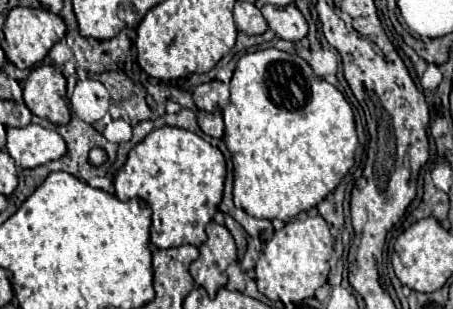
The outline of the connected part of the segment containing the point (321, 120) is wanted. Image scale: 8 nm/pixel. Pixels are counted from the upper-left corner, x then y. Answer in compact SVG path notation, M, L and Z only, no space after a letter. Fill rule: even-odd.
M267 48L241 56L231 78L231 98L223 116L223 140L235 166L233 198L235 204L253 218L293 220L299 212L317 206L327 194L331 194L355 162L357 132L351 106L335 86L319 78L297 54Z

